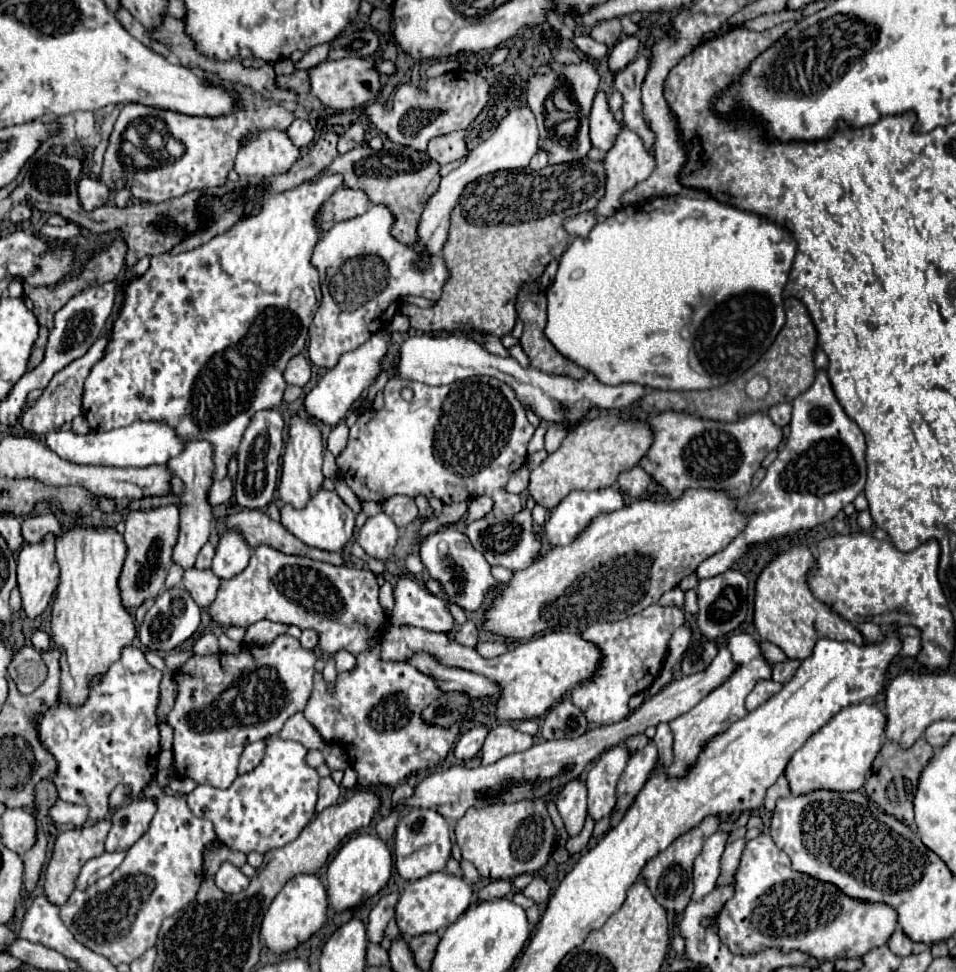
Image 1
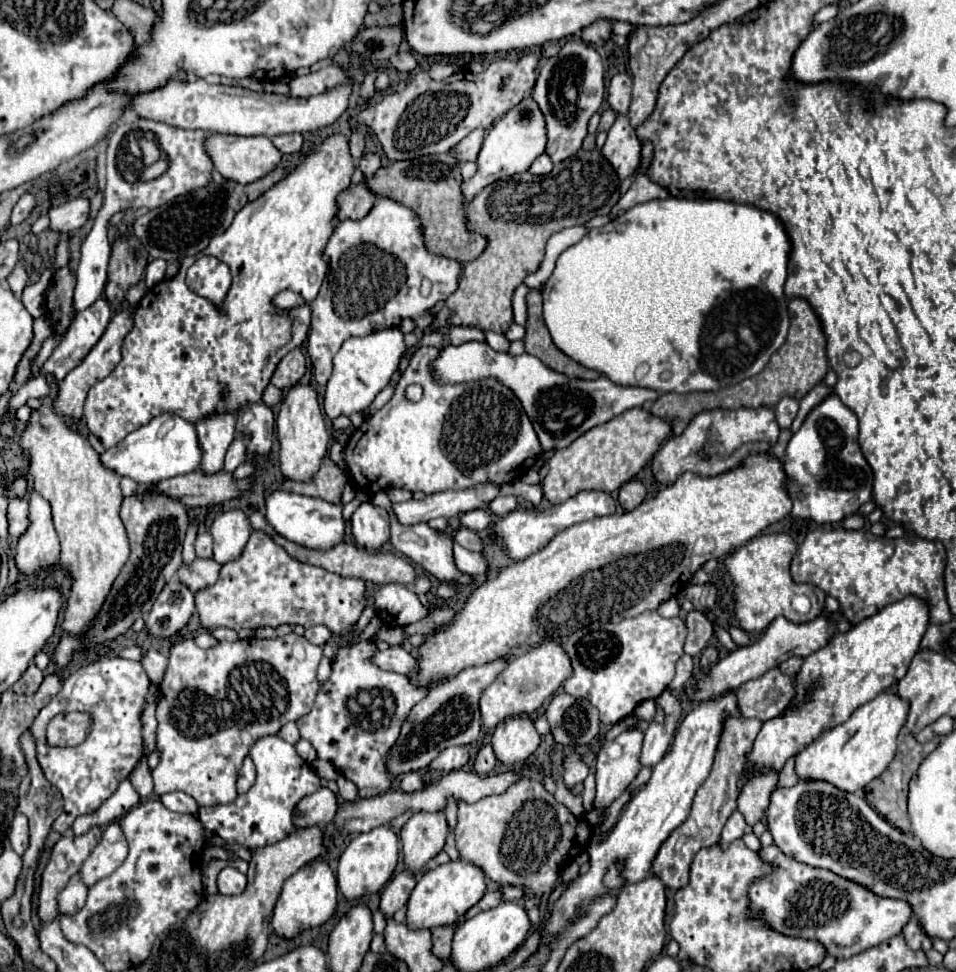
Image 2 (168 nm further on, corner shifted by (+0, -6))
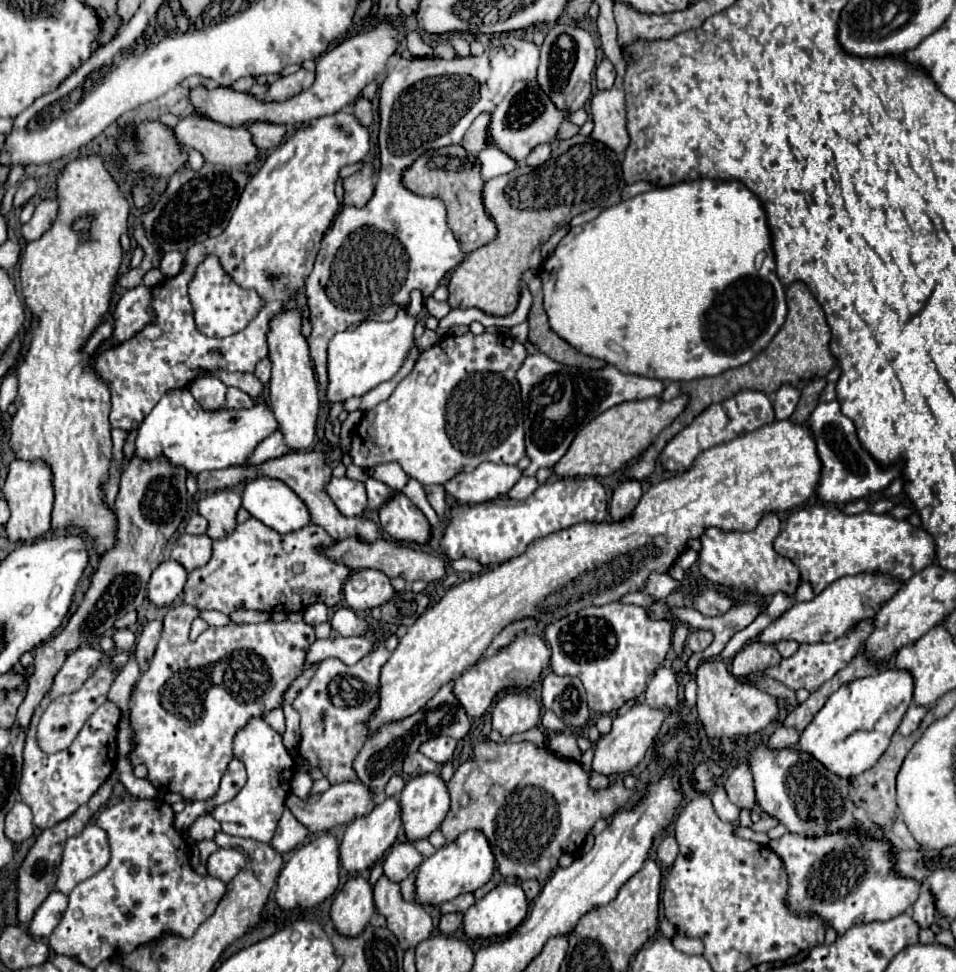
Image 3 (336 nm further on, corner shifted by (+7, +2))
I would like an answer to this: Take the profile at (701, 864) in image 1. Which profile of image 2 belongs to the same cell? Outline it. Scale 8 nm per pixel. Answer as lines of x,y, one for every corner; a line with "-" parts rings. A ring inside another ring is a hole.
735,810
735,812
729,816
729,820
727,820
727,824
725,824
723,832
721,832
719,848
721,848
721,850
727,850
727,846
729,846
733,840
737,840
737,838
743,836
745,826
747,826
747,822
743,820
743,814
741,814
739,810

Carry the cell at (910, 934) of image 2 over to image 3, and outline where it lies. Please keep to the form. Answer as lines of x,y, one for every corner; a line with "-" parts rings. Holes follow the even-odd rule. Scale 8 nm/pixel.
924,888
920,892
920,898
912,906
912,918
918,922
920,928
928,928
936,920
936,906
934,906
934,894

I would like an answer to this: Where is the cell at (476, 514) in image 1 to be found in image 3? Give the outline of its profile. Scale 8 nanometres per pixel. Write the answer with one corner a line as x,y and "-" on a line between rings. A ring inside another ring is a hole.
522,476
522,478
514,484
514,488
508,492
508,496
512,496
514,500
524,500
524,498
528,498
536,488
538,488
538,480
536,480
534,476

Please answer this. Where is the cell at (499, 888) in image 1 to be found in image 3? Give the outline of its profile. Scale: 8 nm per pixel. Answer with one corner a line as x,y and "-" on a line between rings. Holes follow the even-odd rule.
460,894
454,900
448,900
444,904
440,904
440,912
448,914
448,912
466,912
472,904
474,904
474,896
472,894

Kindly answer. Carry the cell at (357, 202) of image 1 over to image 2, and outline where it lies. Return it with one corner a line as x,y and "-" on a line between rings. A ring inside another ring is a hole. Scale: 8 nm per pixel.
363,182
349,186
337,196
337,206
339,206
337,220
339,222
341,220
361,220
369,214
369,210
373,208
373,202
375,202
375,196
367,190

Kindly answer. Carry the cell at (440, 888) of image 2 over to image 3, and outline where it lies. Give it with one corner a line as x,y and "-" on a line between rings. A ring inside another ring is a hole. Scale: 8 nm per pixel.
466,830
454,842
438,848
430,858
426,858
416,876
416,896
422,904
440,906
456,898
458,894
474,892
476,888
490,882
494,874
494,852
480,830

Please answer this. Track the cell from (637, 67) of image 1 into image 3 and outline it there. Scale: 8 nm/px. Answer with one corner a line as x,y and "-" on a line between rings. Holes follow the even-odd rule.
604,58
596,66
596,86
598,86
598,90
608,90
614,84
614,78
616,78
614,66
612,66
612,62
608,58

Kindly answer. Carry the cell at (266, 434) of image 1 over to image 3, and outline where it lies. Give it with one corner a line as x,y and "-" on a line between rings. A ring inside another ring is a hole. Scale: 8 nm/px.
228,388
226,408
248,408
248,404
252,404
252,398
246,392
238,388

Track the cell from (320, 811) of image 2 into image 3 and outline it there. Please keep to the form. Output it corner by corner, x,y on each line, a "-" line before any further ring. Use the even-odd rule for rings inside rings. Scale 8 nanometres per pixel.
284,810
284,814
282,814
282,818
278,822
278,830
276,830
270,846
276,852
284,854
284,852
294,850
306,838
306,834
308,834
308,830
292,816
292,812

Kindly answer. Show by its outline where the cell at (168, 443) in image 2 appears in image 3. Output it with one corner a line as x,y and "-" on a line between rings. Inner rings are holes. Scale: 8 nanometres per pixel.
176,388
166,392
154,410
144,418
136,436
136,454
146,460
164,454
172,460
172,464
184,464
188,472
198,474
204,470
248,464
254,448
276,430
276,416
264,402
254,402
254,406
240,410
206,410
194,400
188,388

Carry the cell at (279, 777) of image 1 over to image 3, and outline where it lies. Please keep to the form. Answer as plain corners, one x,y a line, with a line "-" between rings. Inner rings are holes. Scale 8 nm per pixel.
250,718
244,728
234,736
234,758
242,760
248,772
246,786
230,802
218,806
212,816
222,824
222,830
230,836
252,838
258,842
270,842
276,824
284,810
284,800
290,792
290,778
294,762
282,744
282,736
274,732
262,718

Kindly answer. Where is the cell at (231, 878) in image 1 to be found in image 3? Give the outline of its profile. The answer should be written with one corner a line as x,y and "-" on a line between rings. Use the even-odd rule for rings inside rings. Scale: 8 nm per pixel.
218,848
206,860
206,872
224,882
230,882
244,868
244,854
236,848

